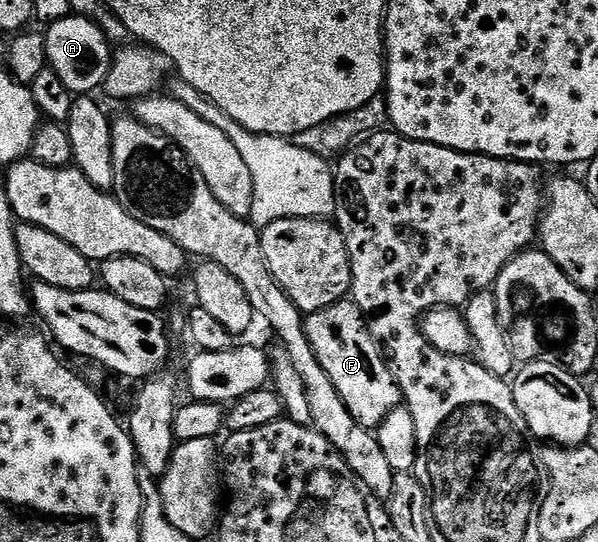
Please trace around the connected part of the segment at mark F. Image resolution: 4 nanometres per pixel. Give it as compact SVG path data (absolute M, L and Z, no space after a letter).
M354 301L335 303L320 311L310 312L305 319L305 333L309 337L309 345L313 345L313 353L317 361L321 361L321 369L329 373L329 381L333 381L341 401L345 401L345 409L349 409L351 416L360 425L368 429L378 428L379 423L385 421L385 417L389 417L393 409L401 406L403 394L399 392L399 386L395 383L391 368L383 352L379 350L378 343L367 330L367 323L363 319L361 309Z

